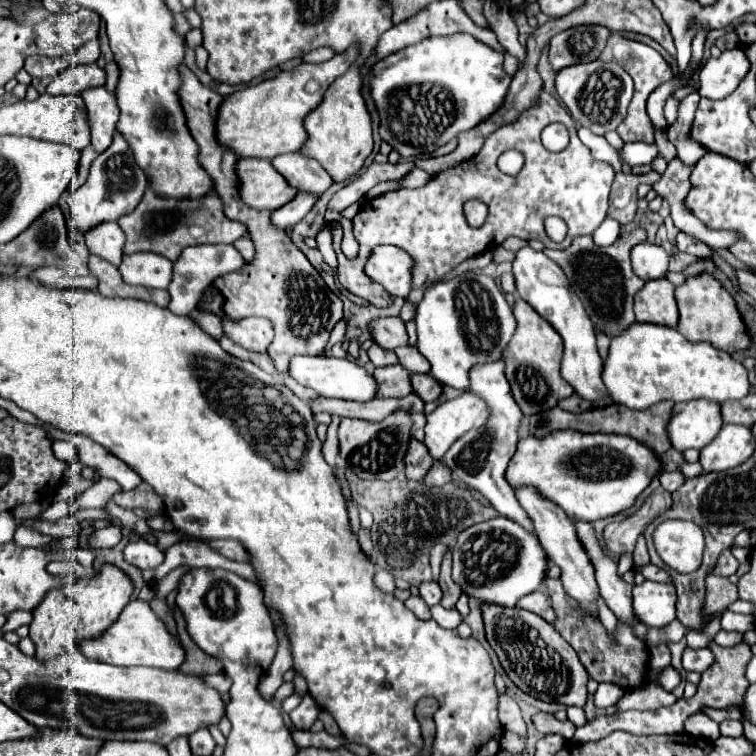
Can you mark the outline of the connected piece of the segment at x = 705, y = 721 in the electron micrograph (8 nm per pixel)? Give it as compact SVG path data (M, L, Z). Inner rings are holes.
M697 713L697 715L689 717L689 719L685 721L685 731L687 731L689 735L705 737L705 739L709 739L709 741L717 741L717 739L721 737L719 725L717 725L711 717L707 717L705 713Z

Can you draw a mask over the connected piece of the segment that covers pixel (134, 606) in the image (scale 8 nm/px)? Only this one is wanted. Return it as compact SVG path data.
M135 599L129 601L121 615L103 631L99 637L89 637L87 641L79 641L79 649L87 659L107 661L111 665L147 665L147 667L159 667L173 671L177 669L183 659L185 651L183 647L169 635L163 621L153 613L151 605L147 601Z

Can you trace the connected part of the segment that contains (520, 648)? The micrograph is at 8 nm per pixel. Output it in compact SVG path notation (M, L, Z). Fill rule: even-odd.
M483 605L485 631L491 647L495 649L509 679L527 695L537 697L547 703L559 703L565 707L585 707L587 703L587 671L579 661L577 653L567 645L567 641L555 631L551 623L535 613L501 607Z

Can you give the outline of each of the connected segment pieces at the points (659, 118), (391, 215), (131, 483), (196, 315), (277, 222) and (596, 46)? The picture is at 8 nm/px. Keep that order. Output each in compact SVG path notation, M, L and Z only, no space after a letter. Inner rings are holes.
M674 76L673 81L665 83L663 87L657 87L651 95L649 95L649 101L647 101L647 113L653 121L653 125L661 131L667 129L667 121L665 121L665 115L663 115L663 107L665 107L665 101L671 93L675 93L681 85L687 85L689 79L682 79L680 77Z
M543 91L541 103L537 107L523 111L517 121L493 131L475 157L441 171L419 189L389 191L367 201L353 219L353 235L359 243L359 255L355 259L347 259L341 251L341 225L333 227L333 249L339 261L339 283L353 295L359 295L361 299L377 307L389 305L391 299L385 289L365 273L365 261L369 251L375 245L383 243L397 245L411 253L413 289L429 281L439 281L467 257L495 249L507 237L519 237L525 241L539 239L545 247L567 249L575 237L591 235L597 225L607 217L613 179L613 167L605 161L597 161L591 155L591 151L579 141L577 125L571 115L559 101ZM555 121L565 123L571 135L567 149L559 153L547 151L539 137L543 127ZM507 149L517 149L525 155L525 165L519 175L505 175L497 169L497 159ZM473 199L483 201L489 207L487 221L479 229L471 227L463 215L463 205ZM549 215L561 217L569 227L569 233L561 243L553 243L545 235L543 221Z
M69 435L71 443L77 447L79 451L79 461L91 469L95 469L95 473L99 477L107 477L107 479L115 479L123 491L129 491L133 487L137 487L141 483L141 477L129 467L125 465L121 459L117 459L115 455L111 455L105 447L101 447L99 443L91 441L85 435Z
M195 308L189 315L207 334L219 340L223 334L221 319L212 313L201 313Z
M299 193L291 203L283 205L281 209L273 211L271 213L271 223L279 229L287 229L287 227L293 227L295 223L299 223L309 211L311 207L315 205L315 197L313 195L307 195L307 193Z
M591 25L591 27L571 27L555 35L549 43L549 65L555 71L575 63L595 61L605 47L609 29Z

